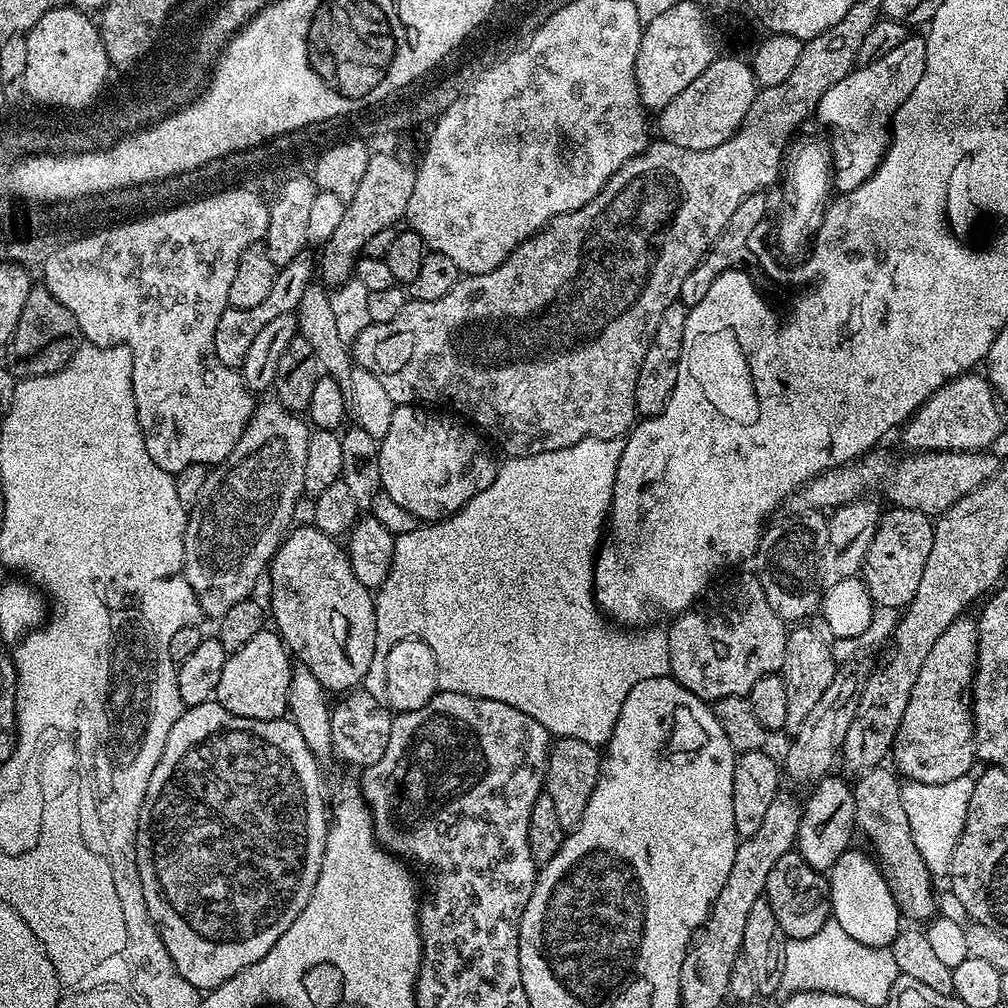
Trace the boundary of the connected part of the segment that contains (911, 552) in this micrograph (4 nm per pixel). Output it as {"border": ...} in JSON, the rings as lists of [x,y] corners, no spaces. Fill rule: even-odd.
{"border":[[[889,507],[880,517],[862,567],[862,579],[873,605],[904,610],[911,603],[922,579],[934,541],[933,517],[909,508]]]}

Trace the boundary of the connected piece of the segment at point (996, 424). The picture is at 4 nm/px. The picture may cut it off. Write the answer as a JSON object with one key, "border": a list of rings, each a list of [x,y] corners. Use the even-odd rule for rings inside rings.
{"border":[[[987,375],[955,376],[940,387],[927,402],[913,412],[903,425],[905,449],[916,452],[979,452],[991,447],[1004,428],[996,391]]]}

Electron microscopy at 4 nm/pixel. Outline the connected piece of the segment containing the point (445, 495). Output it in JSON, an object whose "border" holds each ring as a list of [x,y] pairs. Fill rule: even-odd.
{"border":[[[414,404],[399,405],[394,410],[390,430],[386,430],[386,434],[378,441],[382,491],[393,505],[396,503],[402,511],[416,515],[417,521],[420,522],[435,522],[445,519],[446,514],[457,512],[470,496],[481,494],[486,486],[490,486],[494,475],[494,463],[492,464],[491,454],[484,449],[485,441],[476,440],[475,435],[477,436],[477,433],[455,415],[425,410]]]}

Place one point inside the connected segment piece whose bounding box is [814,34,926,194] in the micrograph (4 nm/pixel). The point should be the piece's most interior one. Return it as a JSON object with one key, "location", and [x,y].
{"location":[857,110]}

